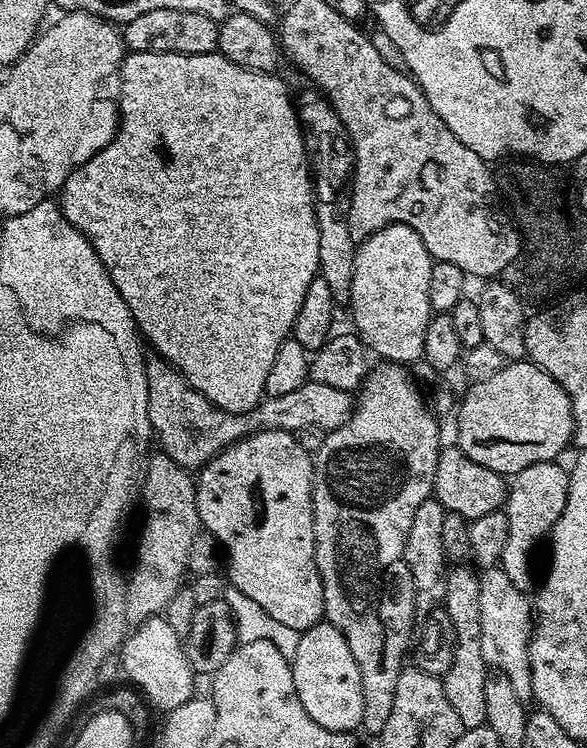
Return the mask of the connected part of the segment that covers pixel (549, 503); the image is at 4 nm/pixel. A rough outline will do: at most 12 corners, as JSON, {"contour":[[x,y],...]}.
{"contour":[[547,460],[511,477],[498,564],[537,587],[536,555],[568,497],[569,469]]}

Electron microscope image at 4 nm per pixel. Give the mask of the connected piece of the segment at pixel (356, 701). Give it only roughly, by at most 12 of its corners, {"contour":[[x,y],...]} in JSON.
{"contour":[[335,626],[300,633],[290,659],[306,714],[362,725],[358,662]]}

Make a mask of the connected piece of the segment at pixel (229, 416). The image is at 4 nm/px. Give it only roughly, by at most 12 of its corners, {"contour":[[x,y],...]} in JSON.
{"contour":[[144,360],[159,451],[203,468],[253,432],[327,434],[353,393],[311,378],[249,412],[215,408],[167,360]]}

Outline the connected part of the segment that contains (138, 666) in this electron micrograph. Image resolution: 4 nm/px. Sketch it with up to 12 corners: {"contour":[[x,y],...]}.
{"contour":[[163,615],[135,625],[118,659],[153,709],[193,699],[182,637]]}

